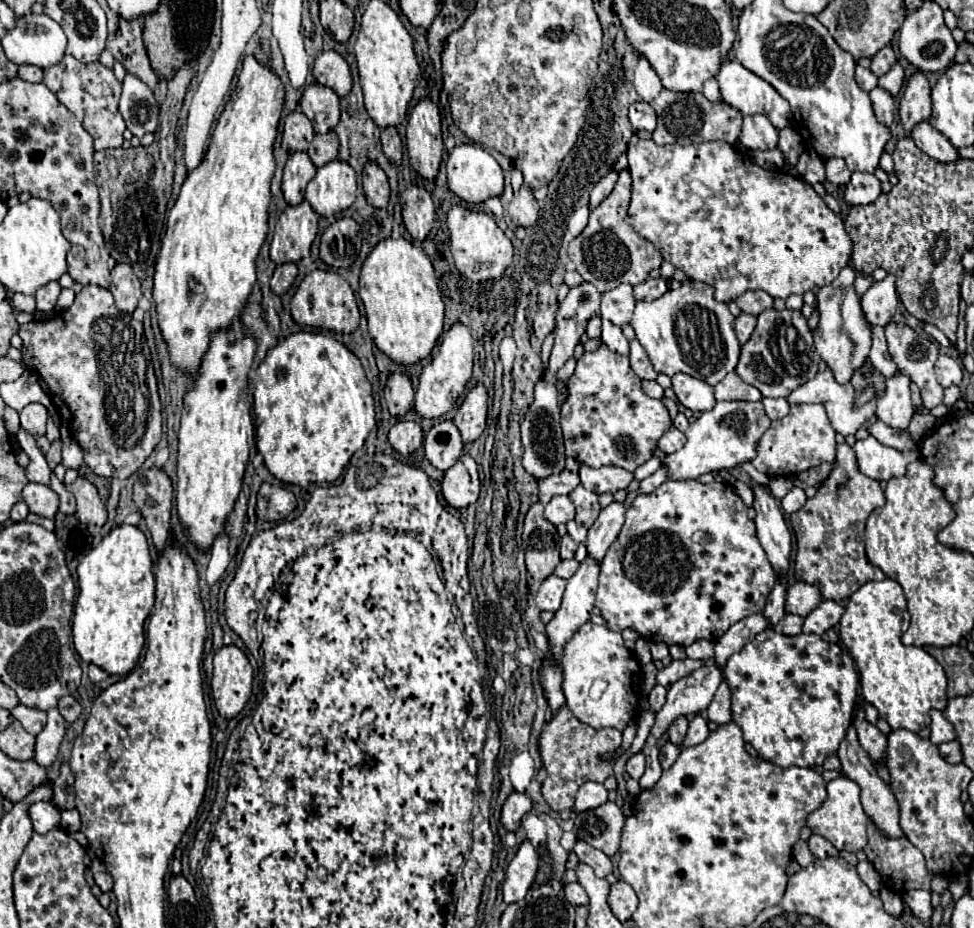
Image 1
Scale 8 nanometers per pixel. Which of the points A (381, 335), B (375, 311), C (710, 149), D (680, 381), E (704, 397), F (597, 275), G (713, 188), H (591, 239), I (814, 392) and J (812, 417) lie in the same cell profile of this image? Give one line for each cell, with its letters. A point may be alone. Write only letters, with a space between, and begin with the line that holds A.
A B
C G
D E
F H
I
J

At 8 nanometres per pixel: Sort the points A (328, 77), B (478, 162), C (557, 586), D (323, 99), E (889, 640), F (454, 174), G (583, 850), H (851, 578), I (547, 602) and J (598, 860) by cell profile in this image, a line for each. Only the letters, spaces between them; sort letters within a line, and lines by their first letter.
A
B F
C I
D
E
G J
H

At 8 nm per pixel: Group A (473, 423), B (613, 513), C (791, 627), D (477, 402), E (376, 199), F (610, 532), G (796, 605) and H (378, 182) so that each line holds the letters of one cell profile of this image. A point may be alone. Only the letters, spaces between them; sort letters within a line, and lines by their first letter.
A D
B F
C
E H
G

